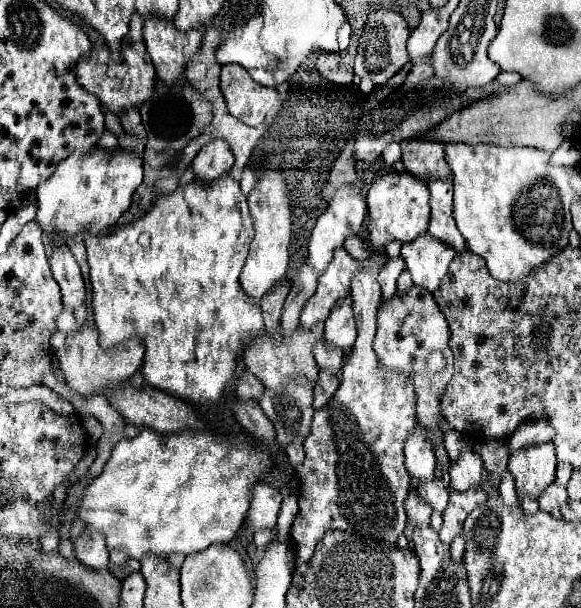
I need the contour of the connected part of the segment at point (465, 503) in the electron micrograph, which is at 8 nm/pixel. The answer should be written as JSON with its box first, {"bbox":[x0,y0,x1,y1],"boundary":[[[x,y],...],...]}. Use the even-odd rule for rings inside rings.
{"bbox":[440,487,486,545],"boundary":[[[470,487],[466,493],[450,493],[446,511],[444,511],[444,523],[440,529],[440,539],[442,543],[450,545],[452,539],[462,531],[464,519],[468,517],[468,513],[480,505],[486,503],[486,493],[482,487]]]}

